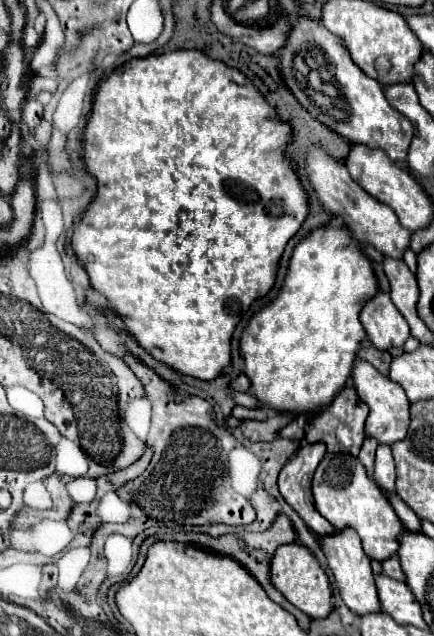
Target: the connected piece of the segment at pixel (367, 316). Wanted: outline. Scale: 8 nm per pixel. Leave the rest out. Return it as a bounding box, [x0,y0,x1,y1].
[360,291,410,351]

